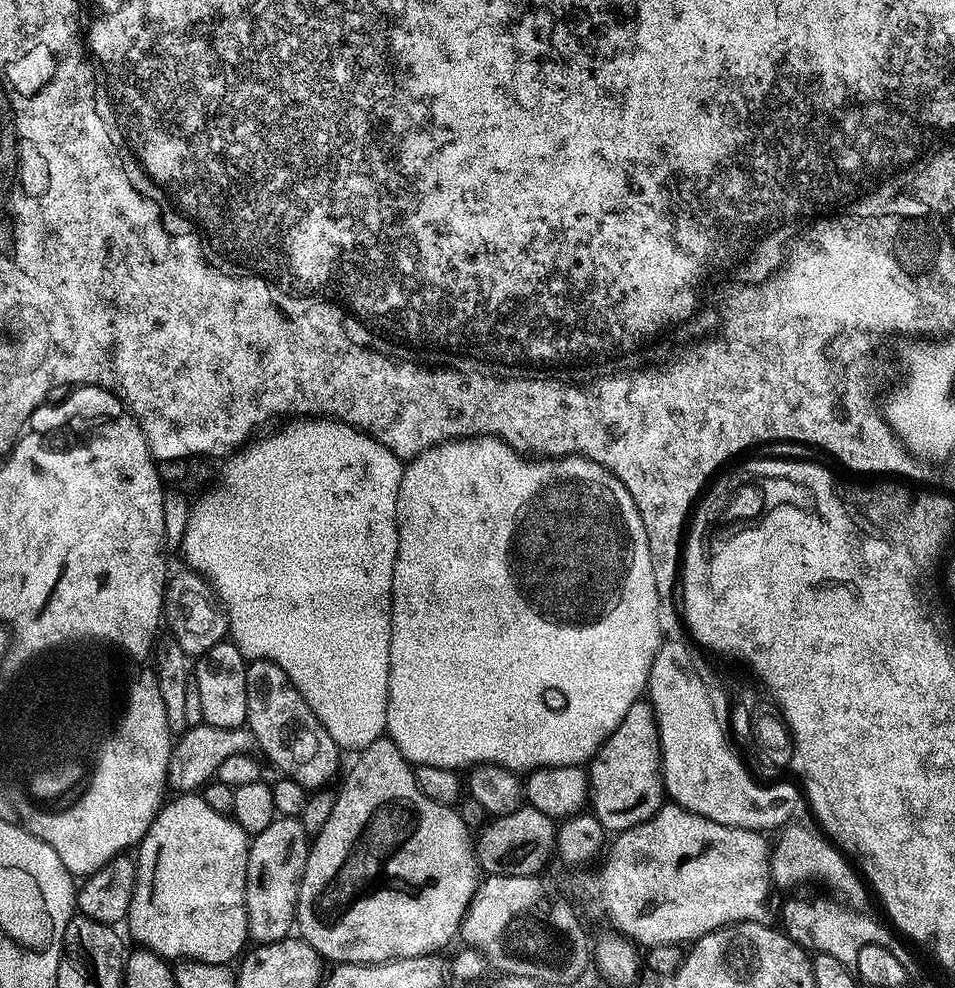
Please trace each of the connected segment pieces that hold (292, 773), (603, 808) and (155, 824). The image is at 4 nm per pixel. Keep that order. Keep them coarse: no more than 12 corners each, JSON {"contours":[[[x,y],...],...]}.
{"contours":[[[274,660],[246,670],[246,726],[281,777],[330,784],[342,750]],[[647,699],[587,765],[591,811],[612,834],[665,803]],[[180,794],[138,845],[126,925],[169,961],[250,940],[249,833]]]}

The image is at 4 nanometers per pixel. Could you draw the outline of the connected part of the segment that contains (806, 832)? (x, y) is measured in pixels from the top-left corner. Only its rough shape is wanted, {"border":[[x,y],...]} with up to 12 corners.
{"border":[[789,822],[768,858],[771,883],[821,880],[863,909],[870,892],[815,827]]}

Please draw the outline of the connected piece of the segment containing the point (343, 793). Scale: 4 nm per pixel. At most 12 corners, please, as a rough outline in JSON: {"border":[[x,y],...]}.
{"border":[[391,738],[359,753],[296,903],[325,961],[457,939],[473,833]]}

